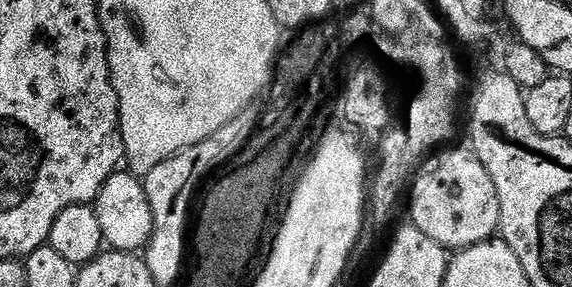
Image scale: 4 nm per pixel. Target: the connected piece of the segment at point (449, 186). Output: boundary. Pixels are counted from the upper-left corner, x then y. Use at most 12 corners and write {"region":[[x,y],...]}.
{"region":[[469,149],[412,182],[409,221],[447,252],[499,233],[500,196]]}

